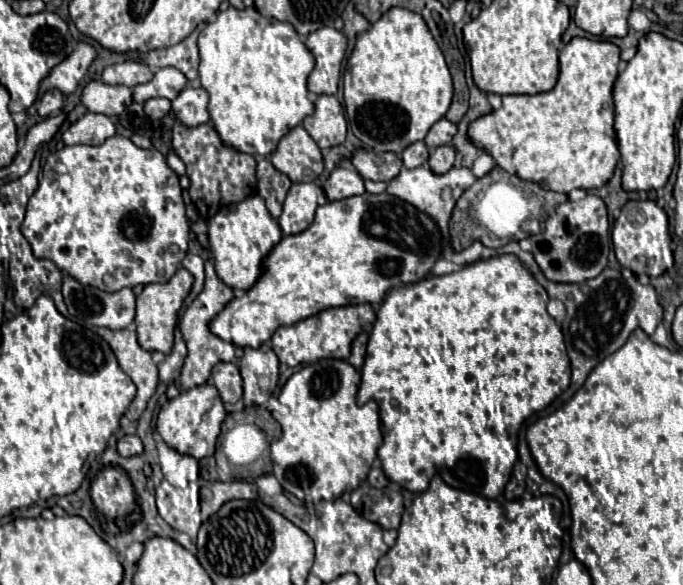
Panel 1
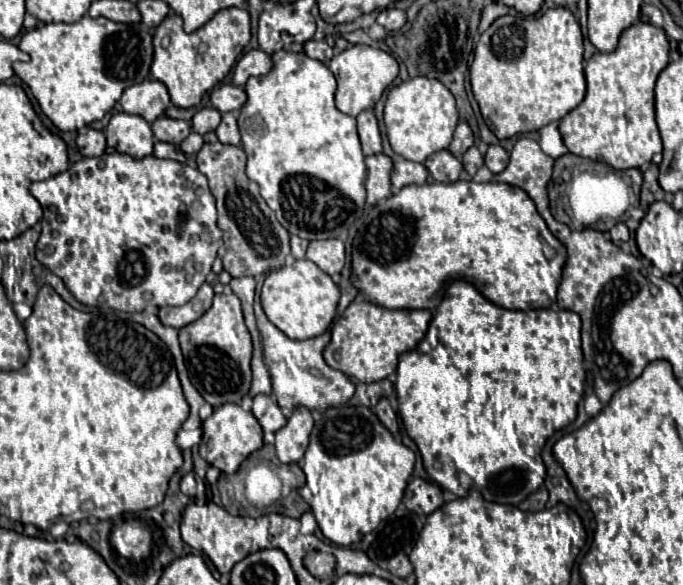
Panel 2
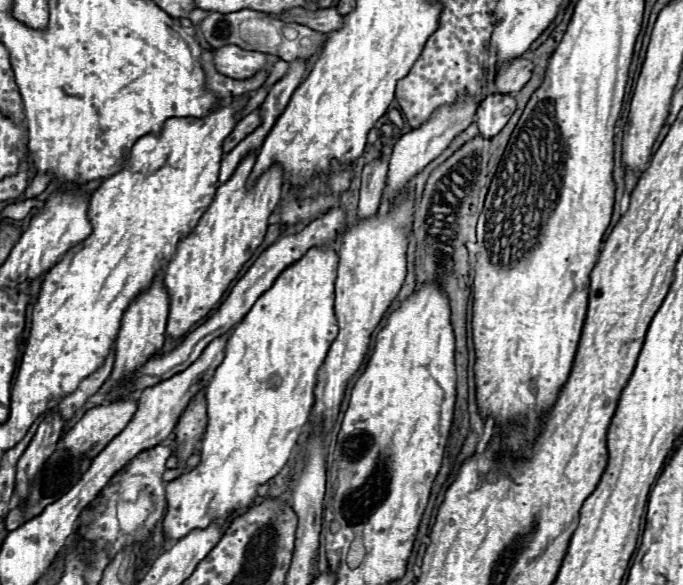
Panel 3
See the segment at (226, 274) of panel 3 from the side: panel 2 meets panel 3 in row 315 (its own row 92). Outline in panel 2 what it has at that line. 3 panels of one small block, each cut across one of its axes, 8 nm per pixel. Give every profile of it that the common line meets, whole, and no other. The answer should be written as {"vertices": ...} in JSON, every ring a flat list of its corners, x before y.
{"vertices":[[246,8,220,10,206,26,192,34,184,32,180,16,170,12,168,18,154,28,154,62,150,78,166,84,174,106,196,108,202,98,230,74,244,46,250,42,250,36,250,16]]}

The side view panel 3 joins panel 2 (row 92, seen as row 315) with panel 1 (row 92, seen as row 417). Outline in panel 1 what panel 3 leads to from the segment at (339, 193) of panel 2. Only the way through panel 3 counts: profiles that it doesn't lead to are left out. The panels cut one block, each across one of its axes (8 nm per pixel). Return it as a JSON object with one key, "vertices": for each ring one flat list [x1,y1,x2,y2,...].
{"vertices":[[228,8,226,12,218,12,218,18,202,30,198,38,200,48,200,82,202,88,210,94,208,112,210,120,220,134,224,146,252,154,252,156,270,156,280,138,288,134,288,130,302,124,306,116,314,114,314,104,310,100,306,82,308,74,312,72,312,54,296,34,294,26,280,20,264,18,256,8]]}

